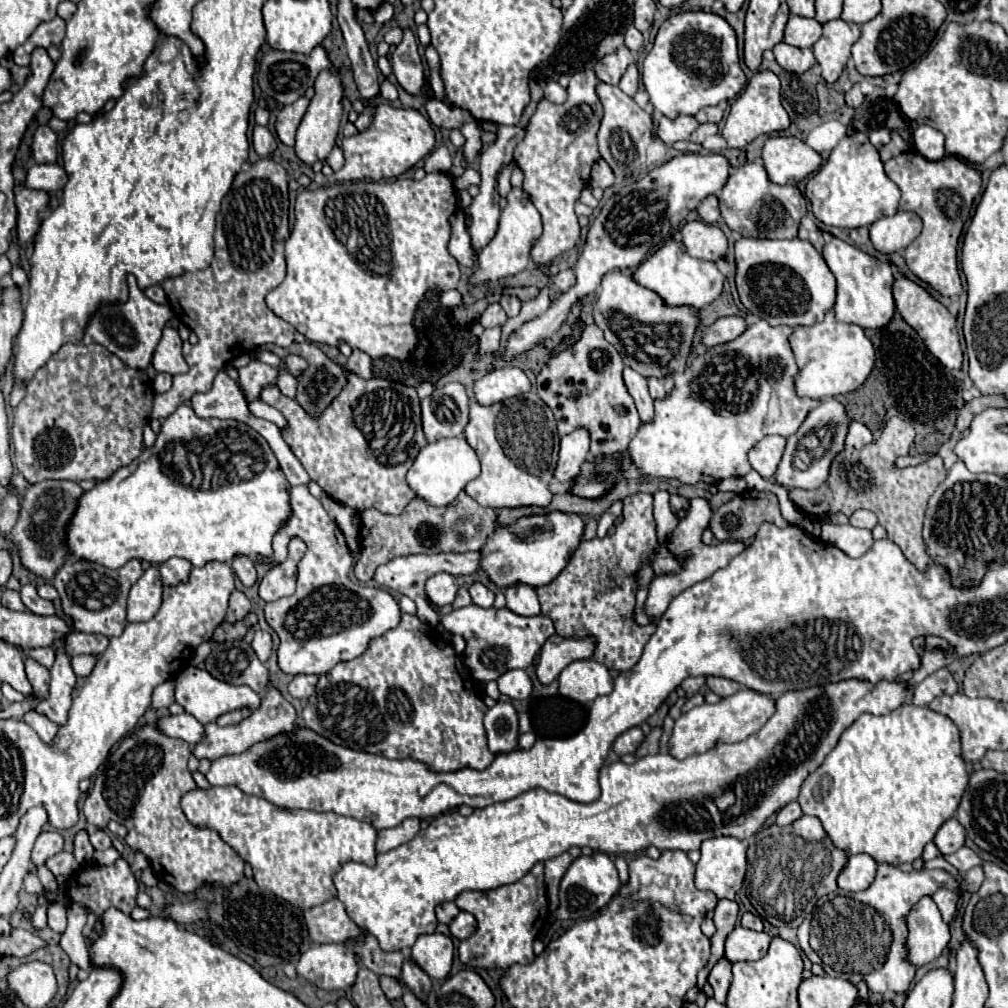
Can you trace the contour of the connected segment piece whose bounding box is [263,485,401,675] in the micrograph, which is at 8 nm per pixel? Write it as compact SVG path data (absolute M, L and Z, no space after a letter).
M301 485L293 487L291 507L293 517L273 537L272 558L277 563L284 561L292 538L299 537L305 541L307 553L297 565L297 591L291 597L267 603L263 613L279 637L279 669L287 675L321 675L333 669L339 661L359 657L367 649L369 639L395 629L399 625L401 611L397 601L385 589L355 585L349 579L353 559L345 537L309 489L301 489Z

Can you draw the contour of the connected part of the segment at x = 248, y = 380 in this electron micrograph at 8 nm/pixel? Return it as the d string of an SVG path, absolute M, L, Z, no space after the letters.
M251 359L249 365L239 367L239 381L243 385L243 391L245 391L247 401L257 399L263 387L275 385L275 379L277 379L277 369L265 365L261 361Z

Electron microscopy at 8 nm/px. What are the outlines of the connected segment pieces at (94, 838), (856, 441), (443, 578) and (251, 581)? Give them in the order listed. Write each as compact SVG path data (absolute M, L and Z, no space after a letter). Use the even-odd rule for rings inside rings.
M97 829L97 831L89 837L89 841L91 841L91 845L93 845L97 851L103 851L103 849L111 847L111 839L109 839L109 835L107 835L105 831L101 831L101 829Z
M851 421L845 443L847 443L849 447L857 447L857 449L861 449L861 447L865 447L865 445L871 443L871 441L873 441L871 431L869 431L863 423L859 423L859 421Z
M445 571L431 575L431 577L427 579L427 587L425 587L427 597L429 597L435 605L439 605L439 607L451 605L453 599L455 599L455 595L457 595L457 589L459 589L457 577L451 575L451 573L445 573Z
M237 557L237 561L233 561L233 569L245 587L255 585L257 571L255 571L255 563L249 557Z

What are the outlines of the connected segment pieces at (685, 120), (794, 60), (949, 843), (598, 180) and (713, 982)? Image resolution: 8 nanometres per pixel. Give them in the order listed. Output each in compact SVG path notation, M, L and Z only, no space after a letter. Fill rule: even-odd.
M679 115L677 119L667 119L663 117L657 125L657 137L667 143L673 145L675 141L685 141L689 139L689 135L699 127L699 123L695 121L695 117L689 115Z
M777 43L773 47L775 59L777 63L791 73L805 73L807 69L811 69L815 65L815 55L811 49L801 49L801 47L793 47L787 43Z
M953 817L949 821L945 821L939 831L935 833L935 839L933 843L937 845L937 849L943 853L943 855L949 855L949 853L955 853L957 849L961 849L965 845L965 829L963 825Z
M599 159L599 161L593 165L589 185L591 185L591 187L607 189L607 187L611 187L613 183L615 183L615 173L613 173L613 169L611 169L603 159Z
M725 957L713 967L713 971L709 973L707 981L713 988L714 998L719 1003L725 1003L727 999L727 991L731 985L731 963L725 961Z

